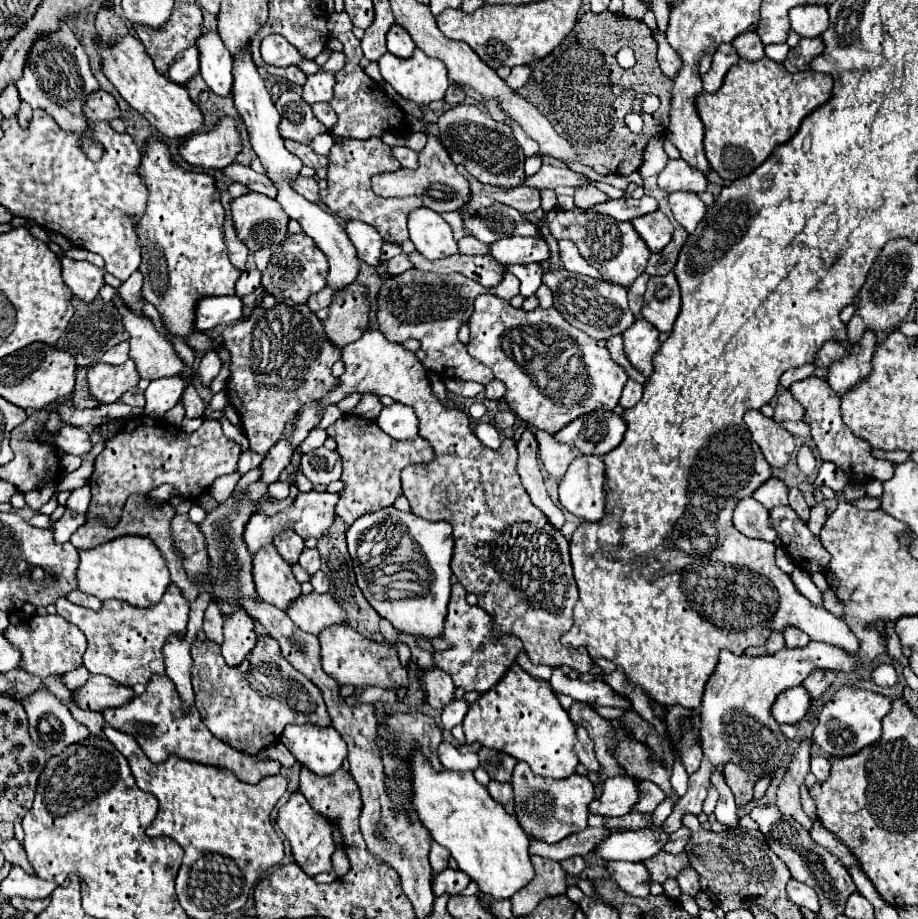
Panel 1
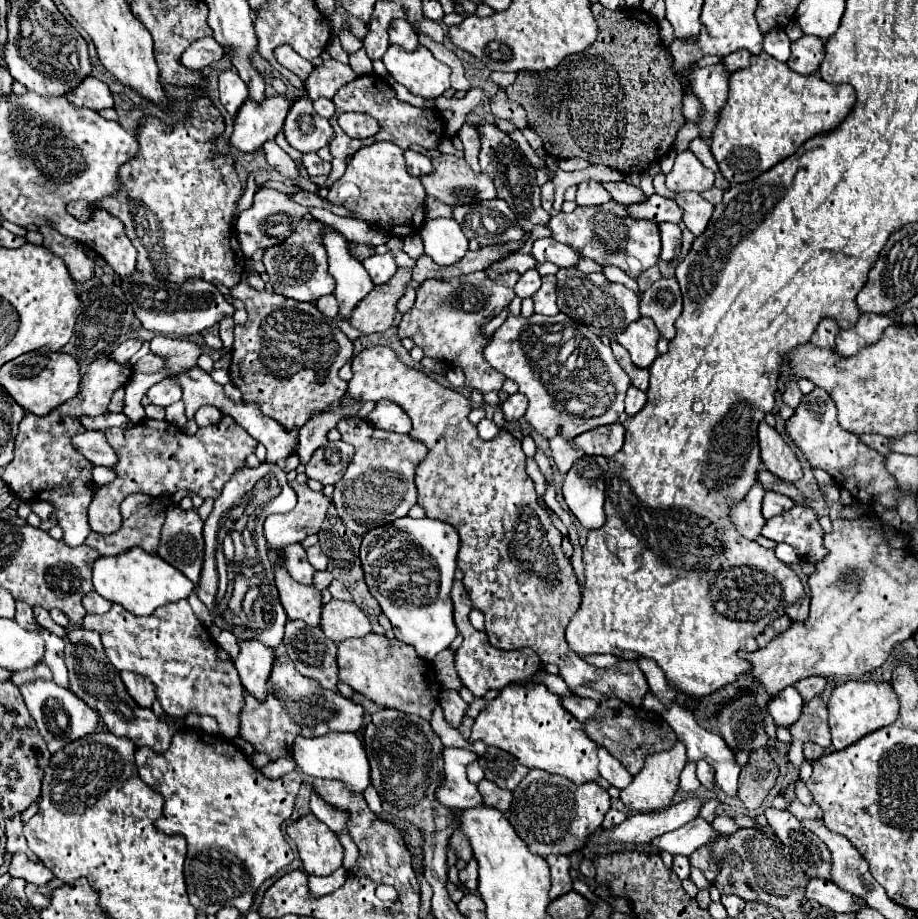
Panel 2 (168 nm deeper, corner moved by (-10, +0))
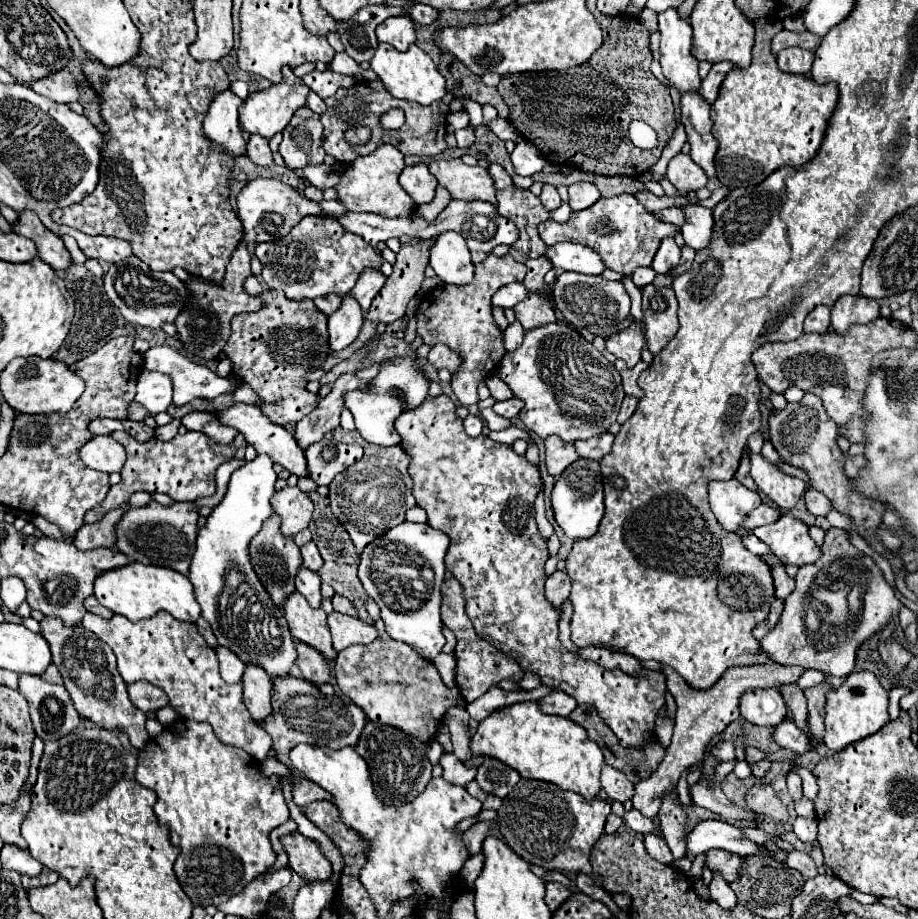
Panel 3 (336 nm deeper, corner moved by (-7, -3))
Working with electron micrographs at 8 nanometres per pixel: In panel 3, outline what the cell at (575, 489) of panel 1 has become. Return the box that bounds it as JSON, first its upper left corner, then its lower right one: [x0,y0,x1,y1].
[551,459,603,539]

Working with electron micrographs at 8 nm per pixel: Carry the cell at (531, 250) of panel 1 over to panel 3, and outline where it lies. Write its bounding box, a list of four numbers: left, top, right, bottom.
[545,243,605,275]

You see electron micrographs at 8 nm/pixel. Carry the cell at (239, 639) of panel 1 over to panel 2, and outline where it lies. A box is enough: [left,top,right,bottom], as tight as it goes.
[234,640,274,700]

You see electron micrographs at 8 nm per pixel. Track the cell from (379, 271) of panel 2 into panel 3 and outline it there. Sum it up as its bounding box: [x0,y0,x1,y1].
[349,271,385,315]

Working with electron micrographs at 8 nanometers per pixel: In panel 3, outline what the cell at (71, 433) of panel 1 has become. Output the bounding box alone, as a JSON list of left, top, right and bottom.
[81,437,125,473]

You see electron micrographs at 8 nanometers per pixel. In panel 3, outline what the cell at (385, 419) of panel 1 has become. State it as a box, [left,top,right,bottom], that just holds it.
[343,357,429,447]

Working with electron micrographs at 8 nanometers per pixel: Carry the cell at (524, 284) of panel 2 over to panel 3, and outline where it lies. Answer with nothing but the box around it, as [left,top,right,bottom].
[493,283,527,309]

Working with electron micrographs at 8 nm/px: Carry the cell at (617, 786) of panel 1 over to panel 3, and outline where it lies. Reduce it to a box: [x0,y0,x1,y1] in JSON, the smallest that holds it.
[633,663,803,819]

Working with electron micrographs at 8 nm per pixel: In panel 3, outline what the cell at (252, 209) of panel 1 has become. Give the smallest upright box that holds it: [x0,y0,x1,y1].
[237,179,323,243]

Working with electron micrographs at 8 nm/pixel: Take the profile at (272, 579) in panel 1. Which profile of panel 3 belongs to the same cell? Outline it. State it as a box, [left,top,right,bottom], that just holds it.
[283,593,337,663]

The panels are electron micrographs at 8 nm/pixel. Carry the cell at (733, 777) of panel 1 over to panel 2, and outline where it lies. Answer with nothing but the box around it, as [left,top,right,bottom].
[738,750,778,810]

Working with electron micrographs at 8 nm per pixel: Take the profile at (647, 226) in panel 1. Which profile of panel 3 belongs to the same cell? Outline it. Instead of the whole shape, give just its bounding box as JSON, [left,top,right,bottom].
[651,237,681,273]

